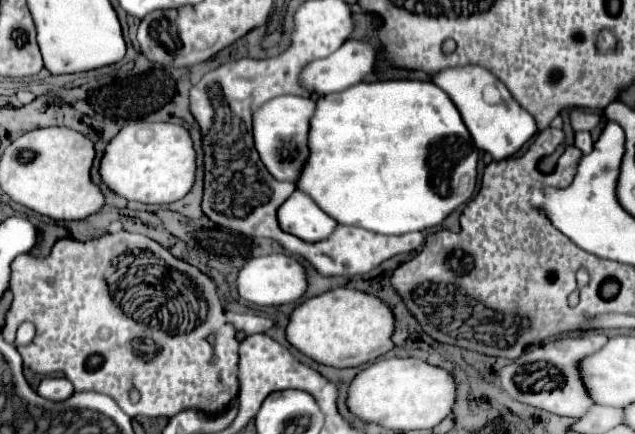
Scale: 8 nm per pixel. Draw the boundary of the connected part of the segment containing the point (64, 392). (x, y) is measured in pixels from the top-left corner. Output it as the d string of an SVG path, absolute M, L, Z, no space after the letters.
M44 377L40 381L40 385L38 385L38 393L42 397L46 397L46 399L60 401L60 399L72 395L74 387L72 387L72 383L66 377Z

